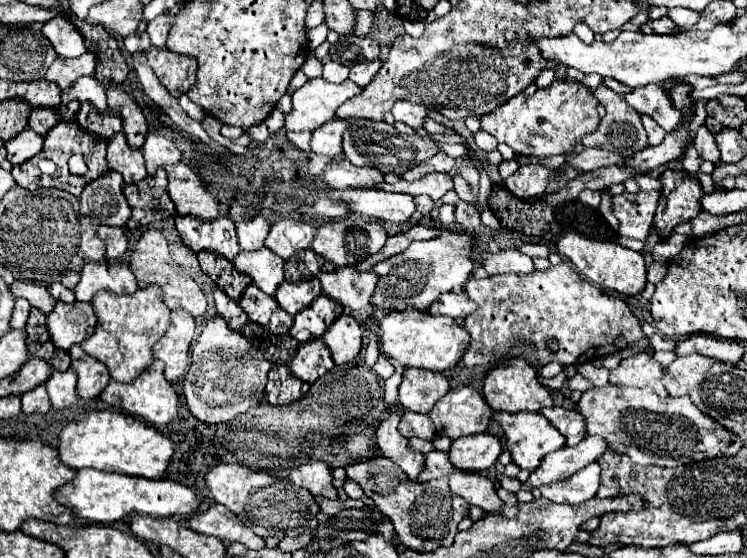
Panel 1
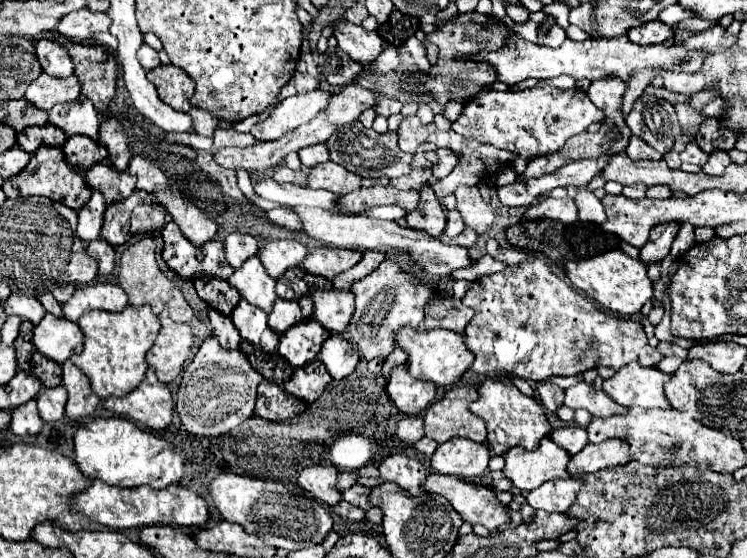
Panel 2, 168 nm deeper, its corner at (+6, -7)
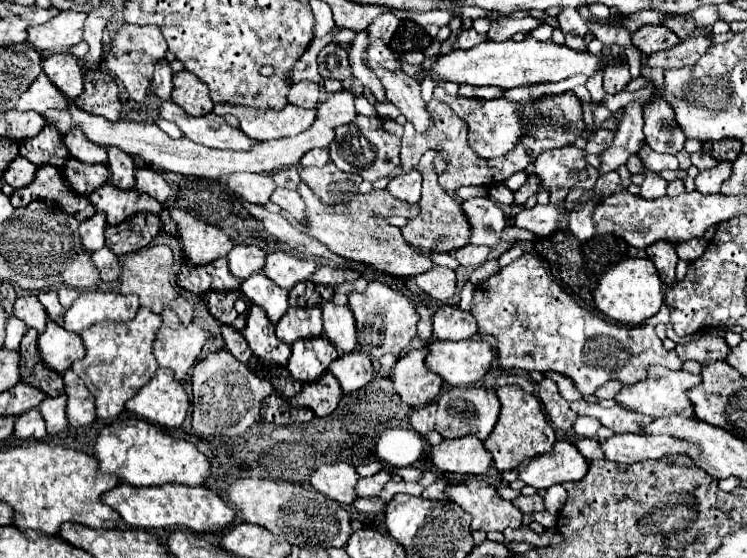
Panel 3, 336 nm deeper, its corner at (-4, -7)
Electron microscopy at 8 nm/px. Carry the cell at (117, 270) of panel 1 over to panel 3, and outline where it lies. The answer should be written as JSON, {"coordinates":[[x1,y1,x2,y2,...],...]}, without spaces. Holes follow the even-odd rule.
{"coordinates":[[83,292,75,304,65,312,65,328,69,332,81,332,89,328,91,324,103,322,103,320,115,320,115,322,127,322,137,314,139,298,129,294,117,294,117,292]]}

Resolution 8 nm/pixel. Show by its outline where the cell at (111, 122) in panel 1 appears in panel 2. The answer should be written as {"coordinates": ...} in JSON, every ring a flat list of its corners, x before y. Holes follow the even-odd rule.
{"coordinates":[[87,136,67,138,67,142,63,146,63,154,65,154,67,164,81,172,89,170,93,164,99,164,107,158,105,148,101,148,99,142,93,142]]}

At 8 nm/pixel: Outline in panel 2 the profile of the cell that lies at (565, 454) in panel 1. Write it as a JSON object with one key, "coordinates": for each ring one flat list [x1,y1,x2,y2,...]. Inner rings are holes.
{"coordinates":[[605,440,601,444,587,444,577,456,571,456,567,466,569,474,585,474,585,472,599,472,605,468,625,466,631,462,629,444,625,440]]}

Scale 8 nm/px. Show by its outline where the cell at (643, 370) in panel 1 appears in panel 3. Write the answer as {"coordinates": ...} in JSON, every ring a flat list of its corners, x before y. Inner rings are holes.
{"coordinates":[[647,368,647,378,635,384,627,384,619,390,619,394,615,396,617,404,623,404,623,408,631,408,633,412,641,412,647,414,651,418,661,418,661,416,671,416,671,414,679,414,685,418,693,418,693,406,685,396,685,390,693,388,699,384,699,376,693,376,685,370,667,370,667,368]]}

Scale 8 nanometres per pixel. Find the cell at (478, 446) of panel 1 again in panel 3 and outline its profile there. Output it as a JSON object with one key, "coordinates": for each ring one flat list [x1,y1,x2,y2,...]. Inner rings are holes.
{"coordinates":[[463,436,455,440,443,440,431,448,433,464,443,472,453,474,485,474,493,462,491,452,475,436]]}

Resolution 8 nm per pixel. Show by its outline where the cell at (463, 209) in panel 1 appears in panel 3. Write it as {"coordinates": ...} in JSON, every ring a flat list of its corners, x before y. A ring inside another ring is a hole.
{"coordinates":[[467,244,467,246,459,248,459,250,455,250,453,254,455,254,455,258,459,260,461,266,473,266,473,268,477,268,477,266,481,266,487,260,489,246,473,246,473,244]]}

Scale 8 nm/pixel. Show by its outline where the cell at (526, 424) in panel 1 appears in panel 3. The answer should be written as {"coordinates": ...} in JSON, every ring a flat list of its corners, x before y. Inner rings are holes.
{"coordinates":[[557,440,553,450,535,460,523,460,519,464,519,478,537,490,547,490,555,482,581,480,587,474,587,460,575,448,575,444]]}

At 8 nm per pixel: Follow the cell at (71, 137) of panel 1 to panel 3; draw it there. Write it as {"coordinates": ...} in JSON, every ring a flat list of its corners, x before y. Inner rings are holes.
{"coordinates":[[51,164,39,166,33,182,11,194,11,204,15,208,27,206,31,200,37,198,53,200,59,208,63,208,69,214,75,214,81,222,95,214,95,206,89,202,89,198,71,192,71,186,63,180,61,168,51,168]]}

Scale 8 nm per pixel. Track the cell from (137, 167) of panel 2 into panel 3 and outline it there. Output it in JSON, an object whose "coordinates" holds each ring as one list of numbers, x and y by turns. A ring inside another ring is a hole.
{"coordinates":[[139,168,135,174,135,190,139,192,147,192,149,196,153,196,157,202,165,202,171,194,171,186,165,182,165,178,151,168]]}

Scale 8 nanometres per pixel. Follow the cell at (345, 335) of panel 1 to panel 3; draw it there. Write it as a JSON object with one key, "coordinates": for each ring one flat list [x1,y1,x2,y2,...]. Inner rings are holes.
{"coordinates":[[349,352,333,360,329,372,339,380,343,392,353,392,371,380,373,366,369,356,363,356,361,352]]}

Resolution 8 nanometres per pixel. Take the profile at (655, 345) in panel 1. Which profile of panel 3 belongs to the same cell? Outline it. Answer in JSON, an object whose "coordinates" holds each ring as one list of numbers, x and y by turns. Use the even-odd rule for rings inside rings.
{"coordinates":[[703,336,701,340,689,344,677,344,675,352,681,360,697,360,699,364,707,364,713,360,725,360,725,356,729,354,729,346,725,338]]}

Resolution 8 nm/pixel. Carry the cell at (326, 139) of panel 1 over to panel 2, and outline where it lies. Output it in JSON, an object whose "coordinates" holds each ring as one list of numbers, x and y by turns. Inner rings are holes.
{"coordinates":[[315,144,315,146,309,146,309,148,301,148,299,150,299,160,307,168,311,168,315,164,321,164,321,162,327,162,329,160,327,146,325,144]]}

